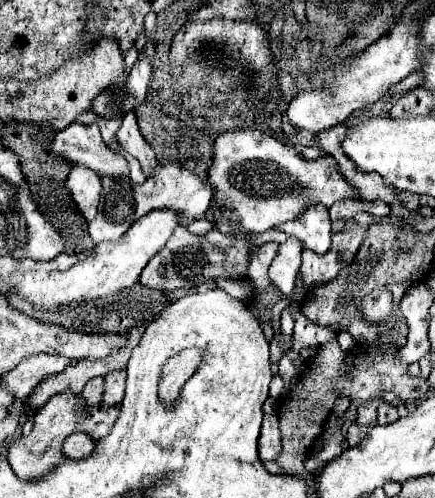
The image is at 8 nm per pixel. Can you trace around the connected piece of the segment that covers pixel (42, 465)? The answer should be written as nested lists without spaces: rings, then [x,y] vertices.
[[[62,392],[62,396],[54,396],[54,400],[50,400],[50,404],[46,404],[46,408],[40,408],[32,416],[34,430],[30,432],[30,436],[16,438],[10,444],[10,448],[8,448],[8,464],[12,466],[12,470],[18,476],[26,476],[28,480],[44,476],[46,472],[50,472],[50,468],[64,458],[62,442],[76,430],[78,418],[82,418],[84,410],[86,408],[78,402],[78,396],[70,396],[70,392]]]

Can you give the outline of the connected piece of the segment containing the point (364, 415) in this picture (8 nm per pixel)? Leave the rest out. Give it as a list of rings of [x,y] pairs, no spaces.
[[[370,400],[370,402],[364,402],[360,408],[358,408],[358,416],[356,416],[356,424],[360,426],[366,426],[370,422],[376,422],[376,408],[378,408],[380,400]]]

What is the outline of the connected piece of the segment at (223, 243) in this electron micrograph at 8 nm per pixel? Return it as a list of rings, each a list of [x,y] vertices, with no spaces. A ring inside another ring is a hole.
[[[212,228],[206,236],[204,236],[210,244],[216,244],[216,246],[220,246],[220,248],[226,248],[226,246],[230,246],[232,242],[230,242],[230,238],[228,236],[224,236],[222,232],[218,232],[216,228]]]

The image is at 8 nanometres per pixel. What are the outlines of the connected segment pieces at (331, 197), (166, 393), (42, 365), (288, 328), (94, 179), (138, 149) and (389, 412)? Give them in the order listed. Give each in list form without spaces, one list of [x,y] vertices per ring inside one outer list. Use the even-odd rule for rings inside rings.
[[[234,130],[220,134],[214,142],[214,162],[208,170],[208,180],[216,198],[216,226],[224,234],[232,230],[266,232],[280,222],[292,220],[316,202],[330,208],[334,202],[358,196],[356,188],[342,180],[332,156],[304,160],[296,150],[262,130]],[[222,208],[234,210],[234,226],[220,222]]]
[[[186,348],[166,362],[158,382],[158,398],[162,404],[172,406],[180,398],[182,386],[194,376],[202,360],[204,352],[200,348]]]
[[[38,354],[24,358],[12,372],[2,376],[2,386],[8,388],[18,400],[26,400],[30,390],[44,378],[60,374],[70,364],[70,358],[58,354]]]
[[[285,308],[281,313],[280,318],[280,331],[286,336],[292,336],[294,328],[294,319],[290,311]]]
[[[74,165],[66,180],[66,188],[82,216],[87,222],[92,221],[97,215],[102,194],[102,178],[86,166]]]
[[[128,112],[124,118],[122,118],[122,126],[116,134],[120,146],[124,150],[128,150],[128,154],[132,154],[134,158],[138,158],[140,166],[142,166],[142,172],[146,176],[152,176],[152,170],[158,166],[156,162],[156,154],[152,150],[152,146],[144,140],[144,136],[140,134],[138,130],[138,124],[136,124],[136,116],[134,112]]]
[[[382,402],[382,404],[380,404],[380,424],[390,424],[390,422],[394,422],[394,420],[398,420],[396,406]]]

